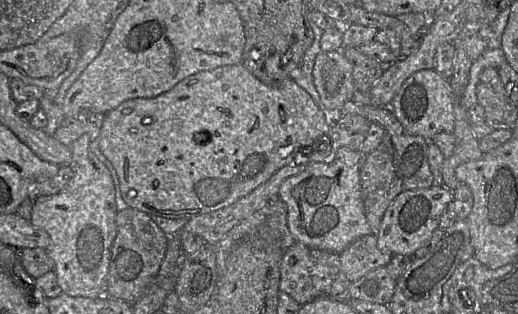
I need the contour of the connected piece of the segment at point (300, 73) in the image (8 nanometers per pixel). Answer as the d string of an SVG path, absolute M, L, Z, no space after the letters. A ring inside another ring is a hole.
M316 22L311 25L315 34L314 43L306 52L302 65L299 68L296 68L291 73L290 77L294 79L299 86L304 88L311 95L313 100L322 107L321 96L314 79L314 66L318 54L322 52L321 39L325 30Z

